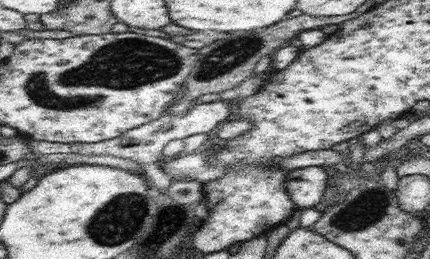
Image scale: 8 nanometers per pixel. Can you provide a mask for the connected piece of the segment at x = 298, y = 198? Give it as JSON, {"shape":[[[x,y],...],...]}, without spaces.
{"shape":[[[320,166],[289,171],[285,179],[285,189],[299,210],[318,204],[327,186],[328,174]]]}

